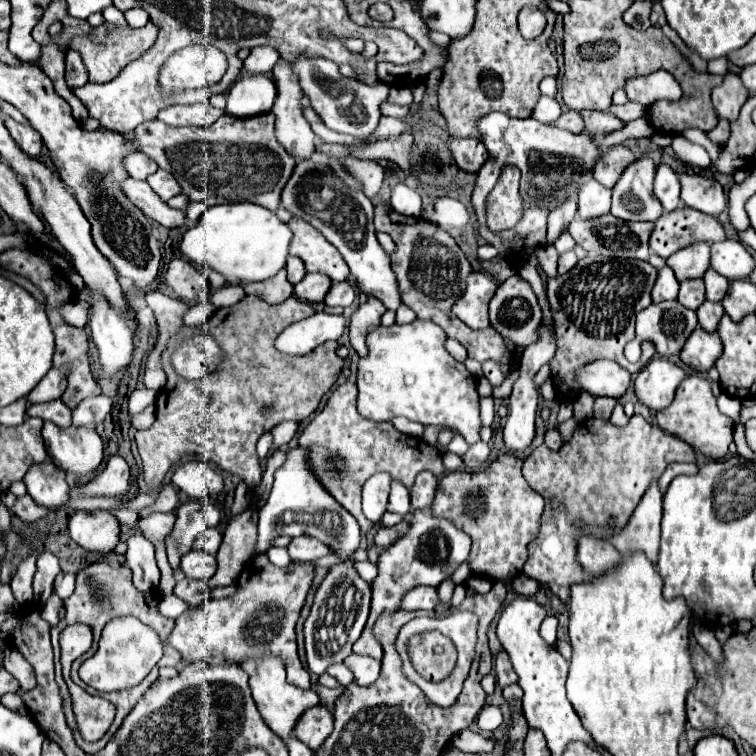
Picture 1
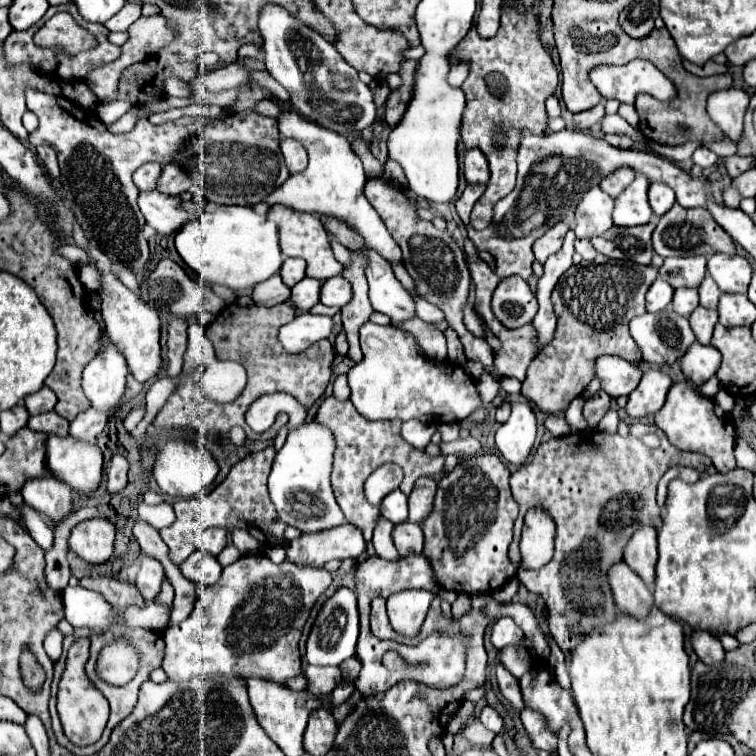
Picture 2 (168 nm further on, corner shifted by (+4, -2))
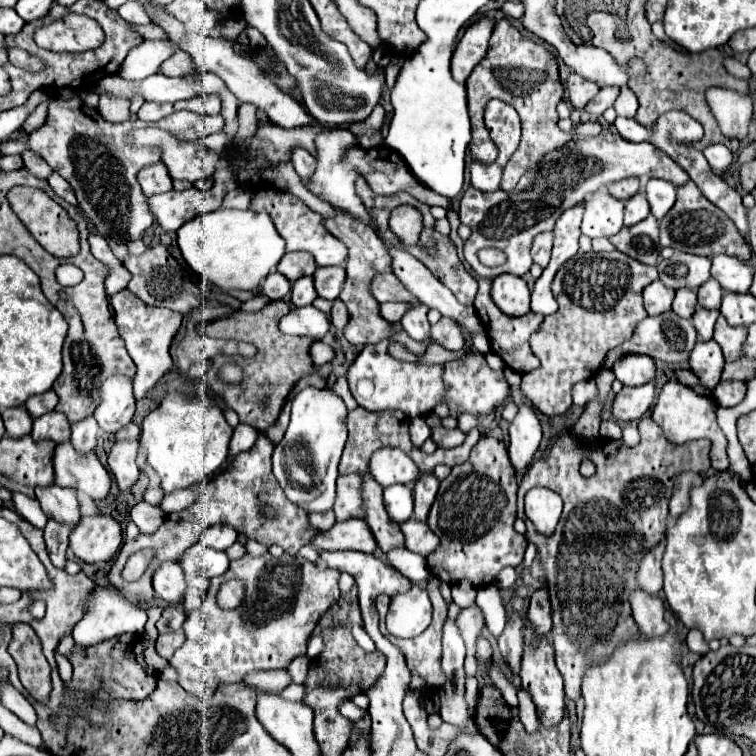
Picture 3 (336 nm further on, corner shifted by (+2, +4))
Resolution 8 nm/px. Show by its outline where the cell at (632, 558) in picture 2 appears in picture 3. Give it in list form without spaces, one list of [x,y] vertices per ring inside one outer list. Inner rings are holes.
[[[656,546],[642,558],[640,570],[638,570],[638,586],[648,592],[650,596],[656,596],[662,590],[662,554],[664,546]]]

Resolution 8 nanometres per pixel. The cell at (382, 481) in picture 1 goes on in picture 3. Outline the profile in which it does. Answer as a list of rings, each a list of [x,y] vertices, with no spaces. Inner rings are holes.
[[[382,448],[376,450],[370,458],[370,474],[380,486],[392,484],[408,484],[418,478],[418,466],[412,462],[408,454],[398,448]]]

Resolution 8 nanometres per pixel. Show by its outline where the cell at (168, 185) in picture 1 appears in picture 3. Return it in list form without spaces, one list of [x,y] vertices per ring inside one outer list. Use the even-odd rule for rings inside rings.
[[[138,128],[134,132],[130,132],[130,142],[132,144],[140,144],[140,146],[160,146],[162,152],[162,162],[168,166],[168,172],[174,180],[188,180],[188,182],[198,182],[200,178],[210,178],[216,170],[218,164],[218,154],[210,148],[206,148],[200,142],[186,142],[186,140],[178,140],[174,134],[160,130],[160,128]]]

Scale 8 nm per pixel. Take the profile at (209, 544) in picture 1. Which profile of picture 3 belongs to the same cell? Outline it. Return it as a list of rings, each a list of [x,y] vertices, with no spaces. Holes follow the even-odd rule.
[[[214,524],[214,526],[206,528],[200,542],[208,544],[214,550],[226,550],[236,542],[236,536],[238,536],[238,532],[234,532],[234,528],[226,526],[226,524]]]

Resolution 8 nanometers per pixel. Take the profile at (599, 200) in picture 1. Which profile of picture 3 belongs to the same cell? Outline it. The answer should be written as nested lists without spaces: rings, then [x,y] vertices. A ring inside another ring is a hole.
[[[598,190],[586,200],[582,234],[588,238],[614,236],[624,226],[622,216],[624,216],[624,202],[610,196],[606,190]]]

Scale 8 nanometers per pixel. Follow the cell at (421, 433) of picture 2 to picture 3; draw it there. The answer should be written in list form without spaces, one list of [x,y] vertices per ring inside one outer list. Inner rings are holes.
[[[414,418],[410,424],[410,436],[412,436],[412,444],[414,446],[422,446],[424,440],[430,436],[430,428],[422,418]]]

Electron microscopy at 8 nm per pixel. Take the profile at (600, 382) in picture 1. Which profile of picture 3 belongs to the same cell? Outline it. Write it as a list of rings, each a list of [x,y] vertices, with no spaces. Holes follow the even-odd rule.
[[[626,354],[612,366],[616,378],[626,386],[642,386],[656,376],[656,362],[650,356]]]

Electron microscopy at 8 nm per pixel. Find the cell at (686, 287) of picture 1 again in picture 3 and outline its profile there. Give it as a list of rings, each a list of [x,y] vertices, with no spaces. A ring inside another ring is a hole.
[[[676,290],[676,298],[672,304],[672,310],[682,318],[692,318],[696,310],[696,292],[694,290]]]

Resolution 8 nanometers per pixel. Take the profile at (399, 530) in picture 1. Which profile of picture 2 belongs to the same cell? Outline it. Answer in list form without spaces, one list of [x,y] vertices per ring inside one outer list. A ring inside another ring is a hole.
[[[406,520],[406,522],[400,522],[400,524],[394,526],[392,540],[394,540],[396,550],[404,556],[404,554],[410,554],[410,552],[422,552],[424,534],[420,530],[420,524]]]

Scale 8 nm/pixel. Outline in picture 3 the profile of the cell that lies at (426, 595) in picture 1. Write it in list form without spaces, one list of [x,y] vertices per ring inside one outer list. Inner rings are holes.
[[[412,586],[408,592],[398,594],[390,602],[386,626],[392,636],[416,638],[426,630],[432,616],[432,604],[422,586]]]

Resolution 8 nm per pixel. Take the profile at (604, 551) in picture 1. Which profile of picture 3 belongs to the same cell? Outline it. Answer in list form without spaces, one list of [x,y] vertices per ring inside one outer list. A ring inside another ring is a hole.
[[[638,588],[634,590],[630,604],[632,604],[632,616],[642,634],[660,638],[670,630],[670,624],[664,620],[664,604],[660,598],[650,596]]]

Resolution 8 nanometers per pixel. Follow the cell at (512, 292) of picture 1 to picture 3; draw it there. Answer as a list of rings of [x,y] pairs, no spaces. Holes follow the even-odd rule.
[[[500,274],[492,280],[492,300],[508,316],[524,316],[530,312],[530,290],[526,282],[514,274]]]

